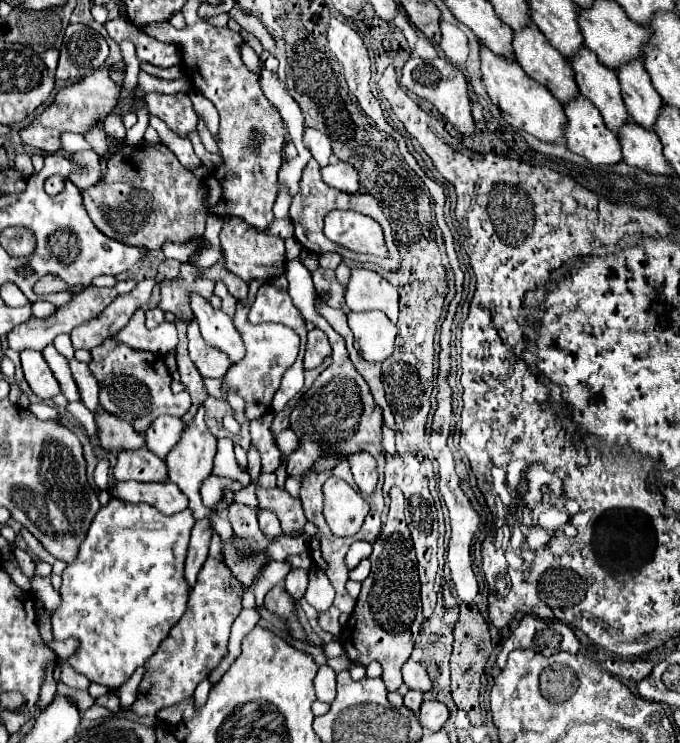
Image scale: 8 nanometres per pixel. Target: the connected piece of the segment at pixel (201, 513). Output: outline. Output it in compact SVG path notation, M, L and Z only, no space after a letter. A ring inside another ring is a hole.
M201 405L194 417L192 423L188 423L184 435L182 435L182 441L168 453L166 457L166 465L168 465L168 477L172 483L176 483L180 487L180 491L188 497L190 511L194 515L194 519L202 519L202 517L208 517L212 519L213 527L218 532L222 540L232 540L234 532L227 519L227 511L222 512L222 516L208 507L204 507L200 495L200 485L202 481L212 473L212 467L214 467L214 455L216 455L216 437L208 431L206 423L204 423L205 409Z

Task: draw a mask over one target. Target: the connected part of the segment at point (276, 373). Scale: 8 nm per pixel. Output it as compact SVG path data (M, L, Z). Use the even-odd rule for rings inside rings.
M238 303L236 315L232 319L236 329L240 329L240 337L246 345L246 357L228 369L228 373L224 377L224 395L226 395L226 387L232 387L234 391L238 391L246 401L246 413L250 413L250 419L258 419L270 411L272 397L280 387L280 379L282 379L284 371L288 367L292 367L292 363L296 361L300 341L298 341L298 335L294 333L294 329L290 329L282 323L252 325L246 317L248 309L250 309L250 305Z

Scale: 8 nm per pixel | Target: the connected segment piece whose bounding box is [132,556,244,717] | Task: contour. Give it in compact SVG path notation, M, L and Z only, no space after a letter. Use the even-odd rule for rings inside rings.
M208 557L190 591L184 617L172 627L164 645L146 661L146 675L140 685L138 701L132 711L138 715L154 717L162 707L174 705L194 695L196 685L210 675L210 671L226 655L232 621L242 611L242 585L230 575L223 561Z

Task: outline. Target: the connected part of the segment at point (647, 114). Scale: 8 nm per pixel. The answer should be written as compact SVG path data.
M636 59L620 65L616 69L616 75L622 87L622 99L630 119L634 119L644 129L652 131L662 107L662 99L652 87L642 61Z

